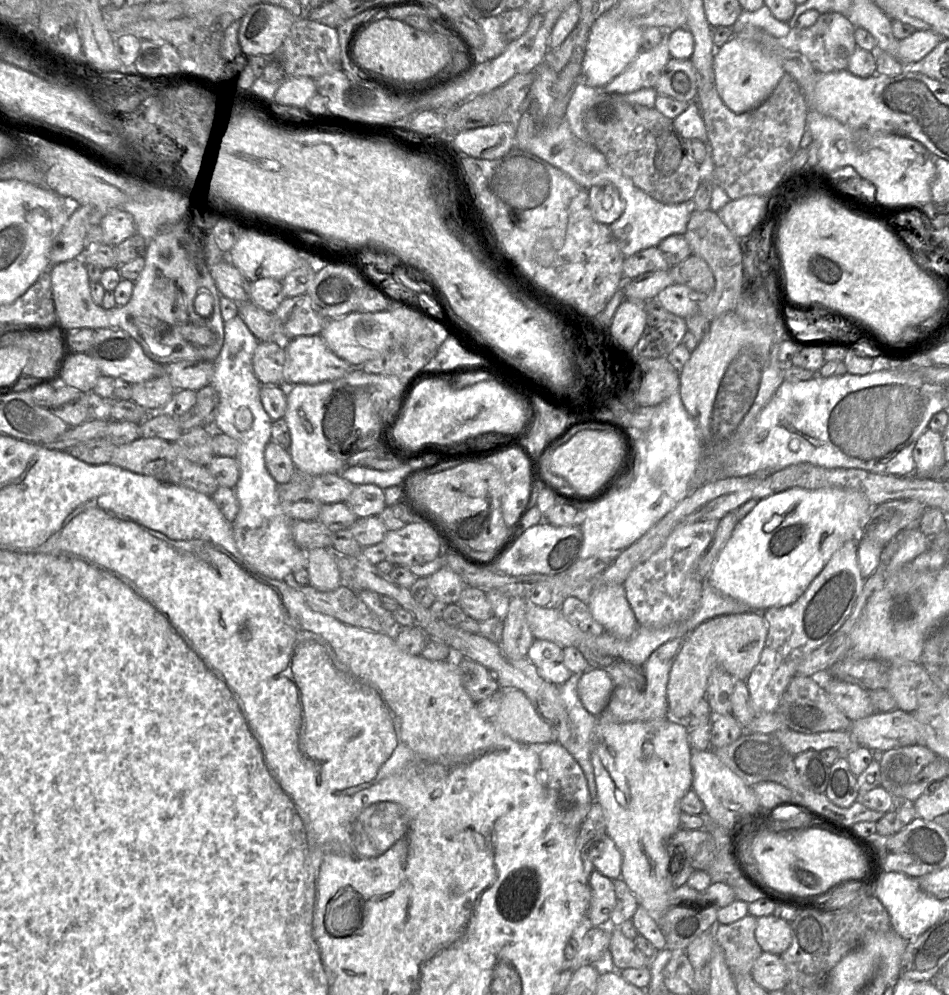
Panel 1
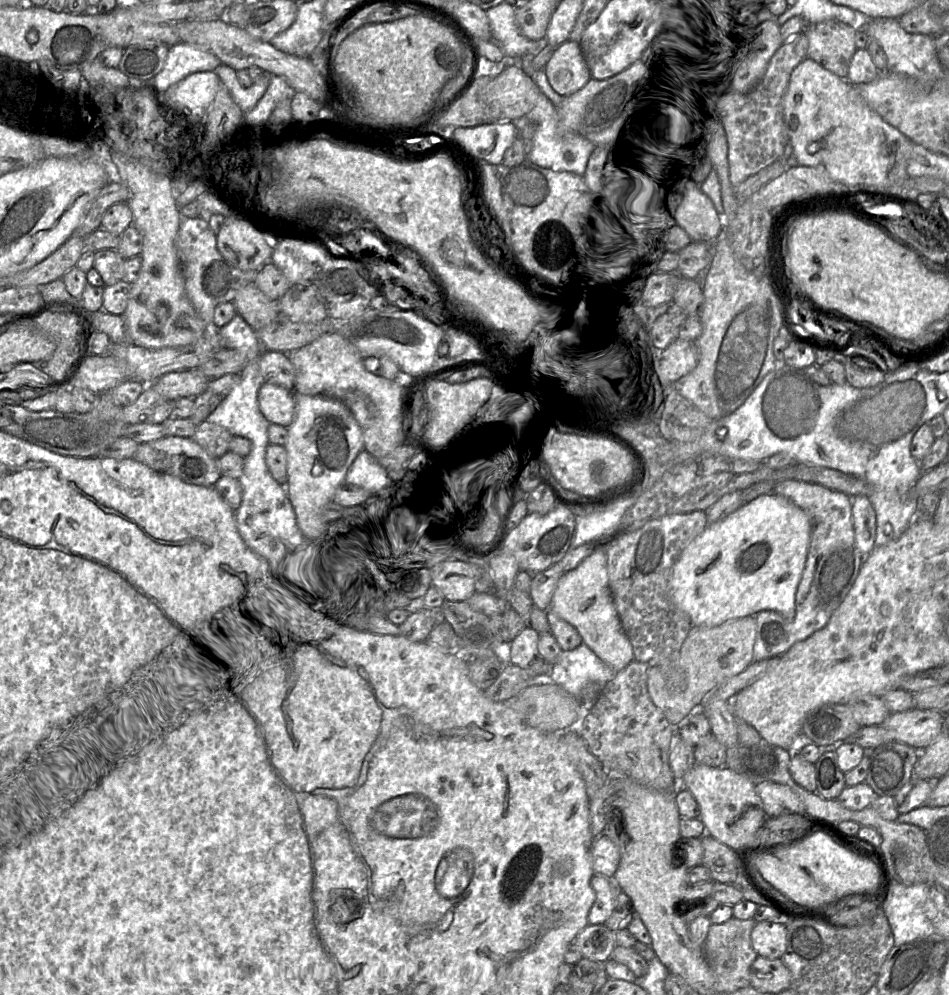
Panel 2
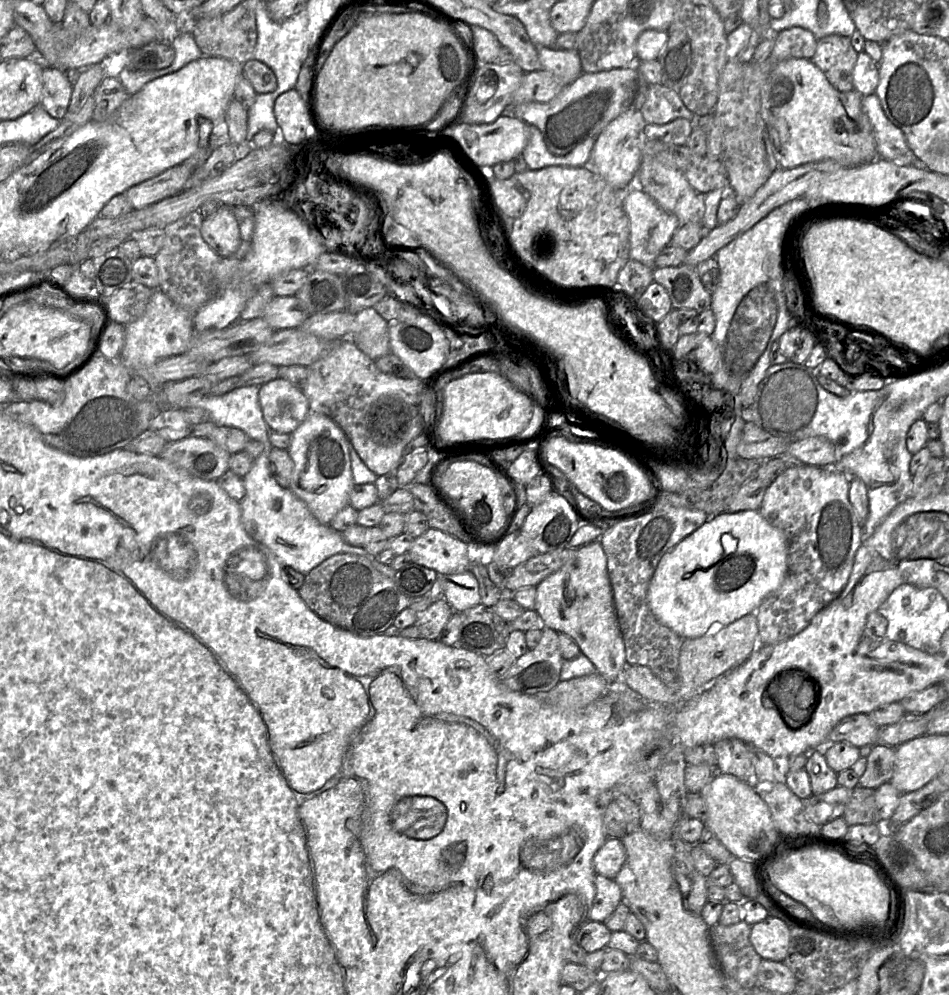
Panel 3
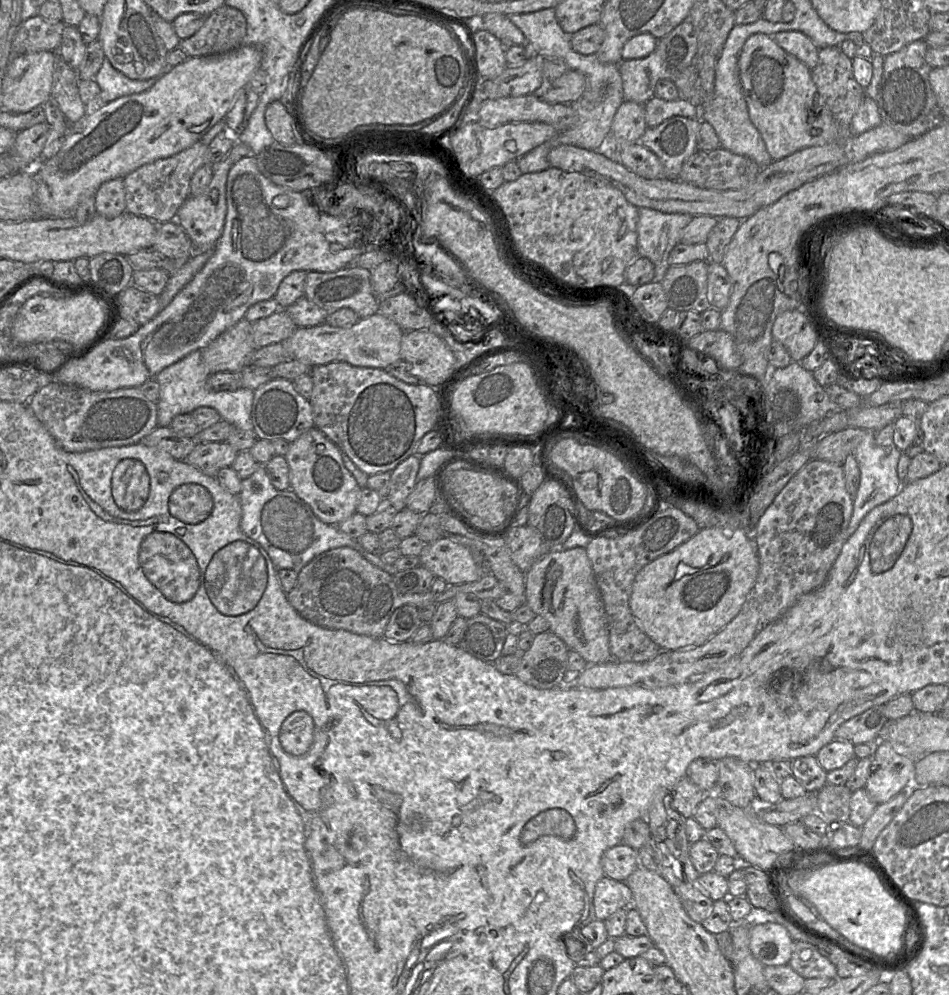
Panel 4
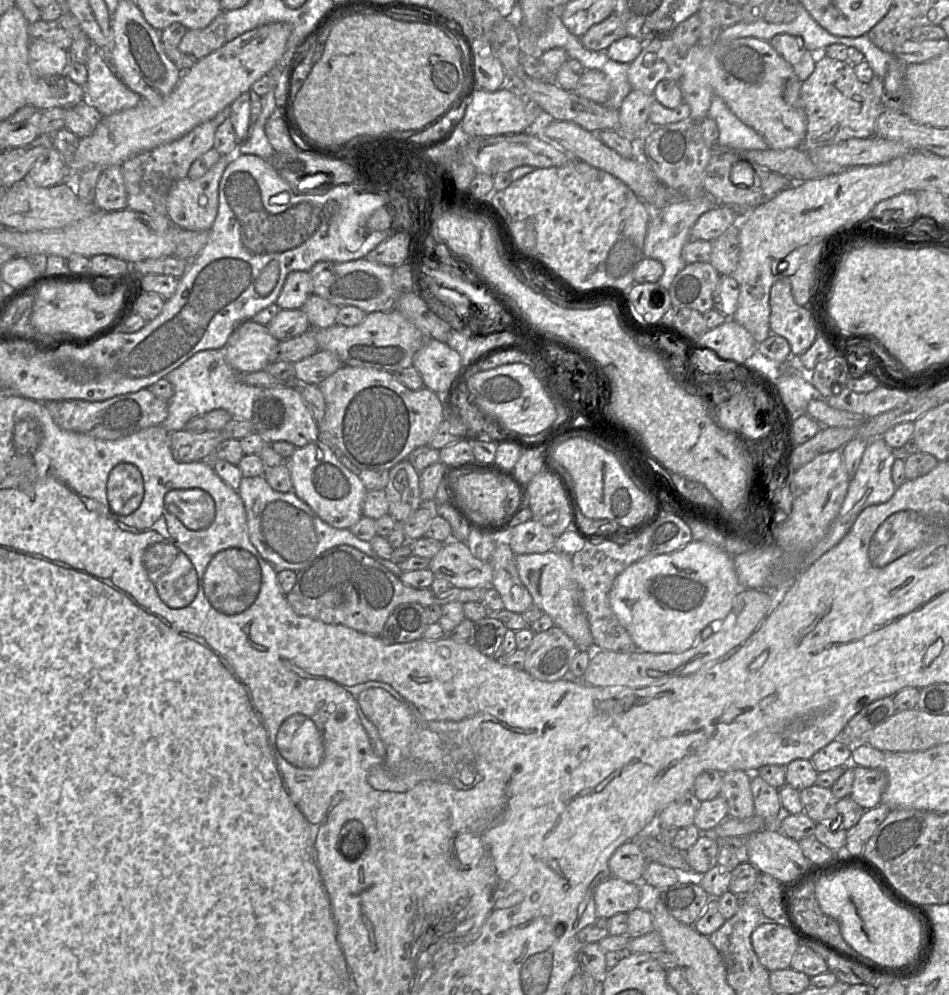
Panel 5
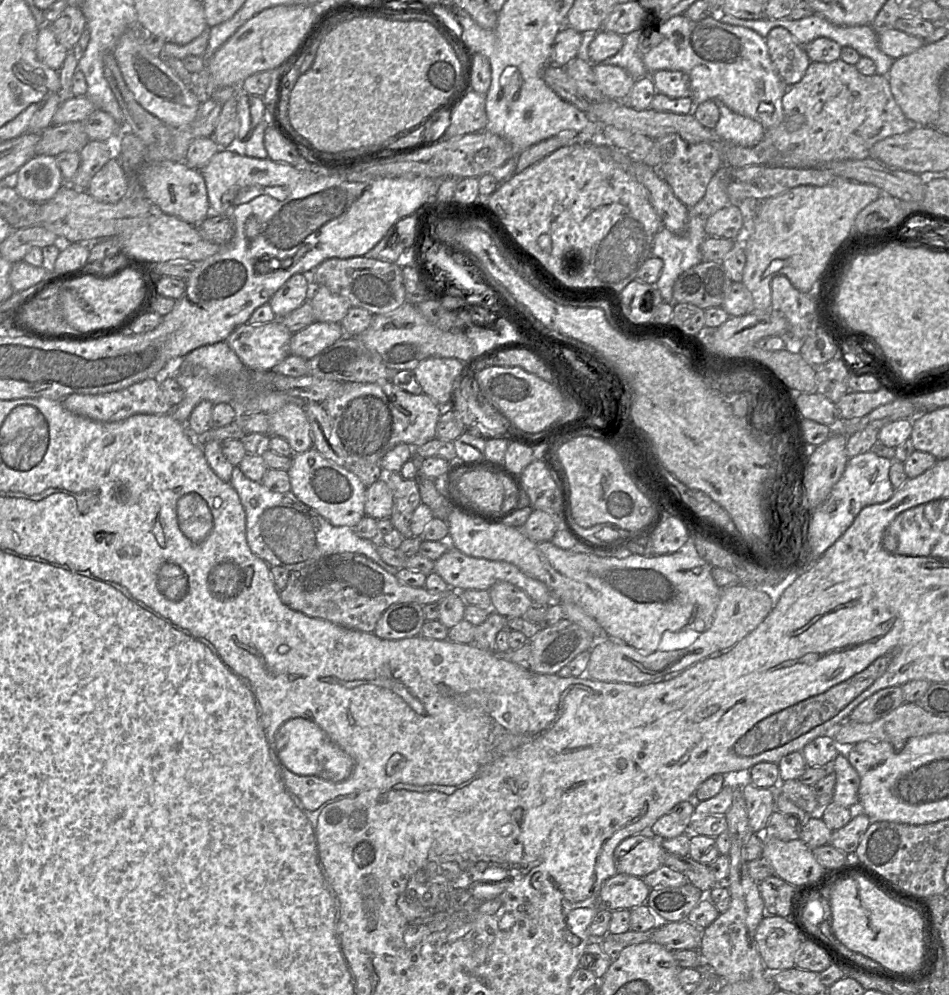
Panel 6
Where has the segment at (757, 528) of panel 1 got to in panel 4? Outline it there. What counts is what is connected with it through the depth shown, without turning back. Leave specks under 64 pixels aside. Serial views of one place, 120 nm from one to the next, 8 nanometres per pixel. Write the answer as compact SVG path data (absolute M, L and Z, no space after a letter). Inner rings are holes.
M699 529L689 540L637 573L629 606L642 630L662 650L700 646L737 616L758 572L757 544L742 529Z

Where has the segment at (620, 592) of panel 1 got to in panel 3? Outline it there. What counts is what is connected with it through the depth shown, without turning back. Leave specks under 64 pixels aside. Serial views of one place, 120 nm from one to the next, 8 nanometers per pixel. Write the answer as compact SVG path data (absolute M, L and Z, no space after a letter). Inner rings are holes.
M599 541L579 547L556 572L536 586L535 611L545 628L570 636L610 684L620 681L627 666L625 644L614 606L607 556Z

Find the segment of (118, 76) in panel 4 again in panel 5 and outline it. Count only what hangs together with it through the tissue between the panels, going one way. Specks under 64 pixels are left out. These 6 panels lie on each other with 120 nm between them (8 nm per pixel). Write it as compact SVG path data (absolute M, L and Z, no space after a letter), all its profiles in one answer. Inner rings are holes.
M98 51L86 60L86 66L87 82L83 101L95 107L102 117L141 103L141 96L118 77Z

